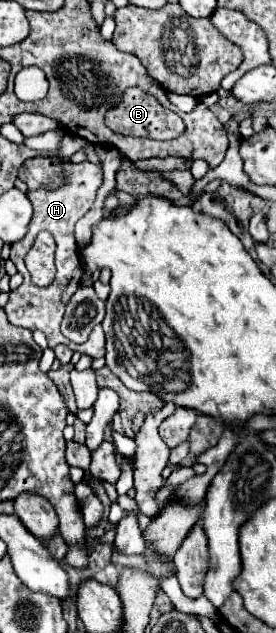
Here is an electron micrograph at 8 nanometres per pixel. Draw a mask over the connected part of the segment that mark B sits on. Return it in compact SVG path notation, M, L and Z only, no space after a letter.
M136 87L126 89L124 95L122 95L122 101L116 107L108 109L108 113L106 113L106 125L112 131L122 133L122 135L150 137L150 139L174 139L180 133L184 133L184 121L174 111L164 109L156 101L156 97L152 97L150 93L146 93L142 89L136 89Z

